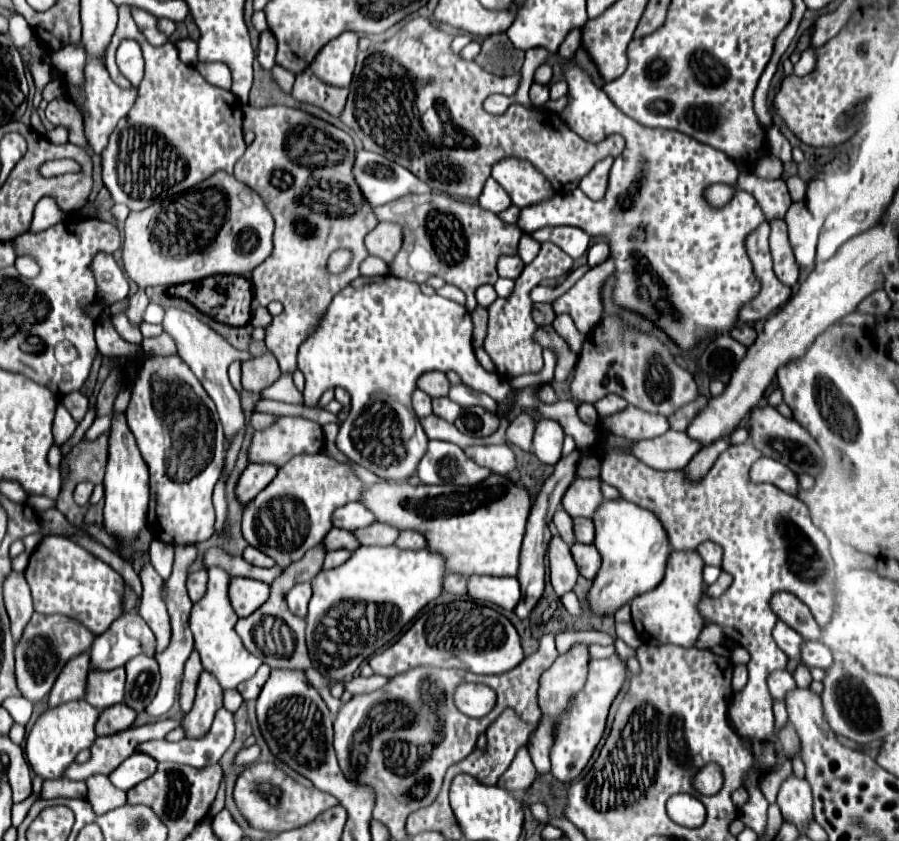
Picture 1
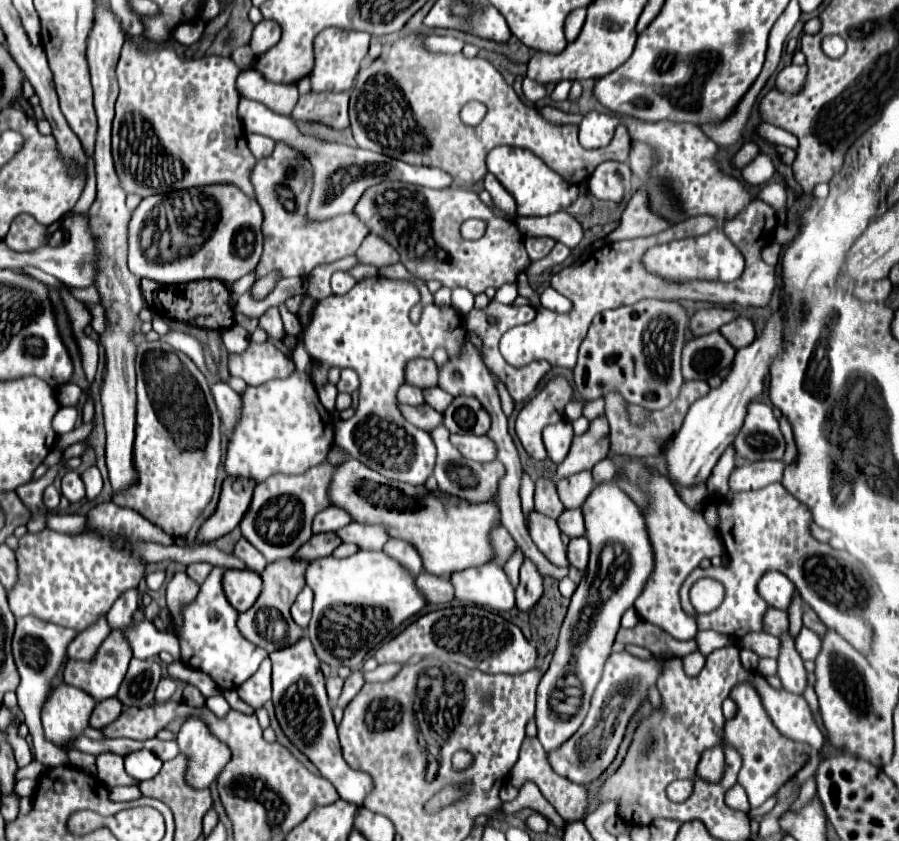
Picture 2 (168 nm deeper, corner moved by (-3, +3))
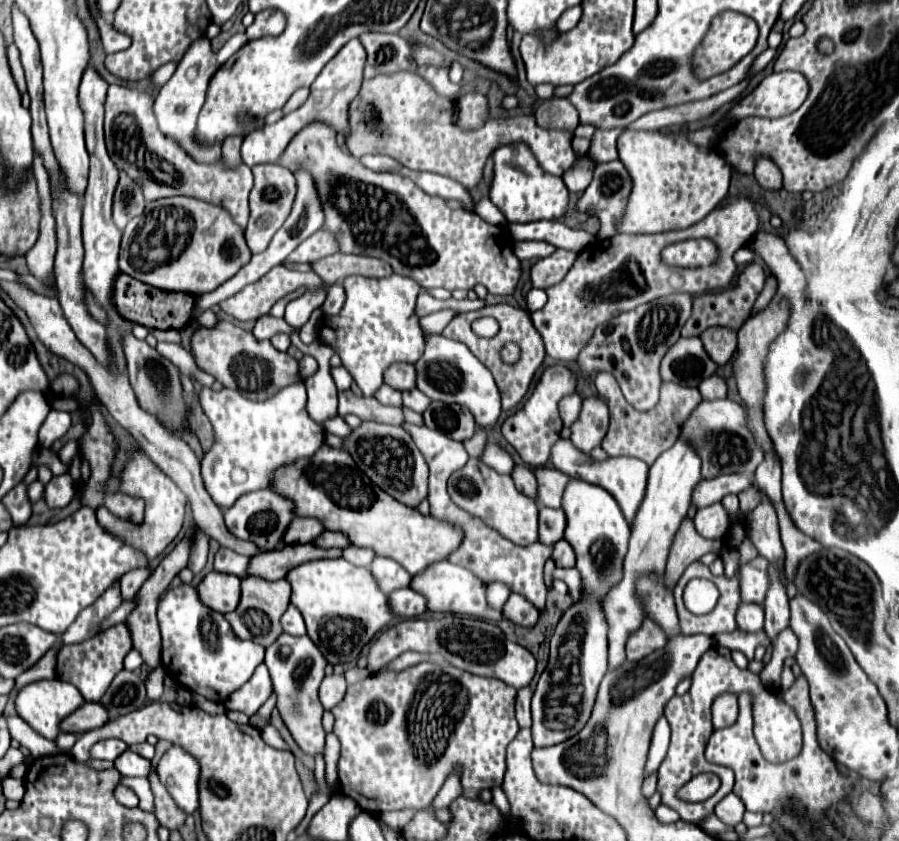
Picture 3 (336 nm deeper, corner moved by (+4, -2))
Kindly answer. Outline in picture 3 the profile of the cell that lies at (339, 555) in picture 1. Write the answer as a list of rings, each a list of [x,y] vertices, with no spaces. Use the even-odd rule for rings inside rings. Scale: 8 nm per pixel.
[[[345,547],[343,551],[343,559],[359,567],[369,567],[369,563],[373,561],[373,555],[375,553],[371,549],[363,549],[363,547]]]

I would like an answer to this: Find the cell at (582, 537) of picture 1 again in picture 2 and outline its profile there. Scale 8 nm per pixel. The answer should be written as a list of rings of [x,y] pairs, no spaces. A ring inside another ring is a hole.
[[[564,510],[564,514],[558,520],[558,526],[564,534],[568,534],[570,538],[578,538],[586,534],[586,526],[584,526],[584,516],[582,510]]]

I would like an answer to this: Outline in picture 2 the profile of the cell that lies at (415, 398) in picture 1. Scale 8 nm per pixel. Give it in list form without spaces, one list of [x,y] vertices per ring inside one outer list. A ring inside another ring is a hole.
[[[404,384],[398,390],[398,400],[400,404],[410,404],[410,406],[422,406],[424,404],[424,392],[412,384]]]

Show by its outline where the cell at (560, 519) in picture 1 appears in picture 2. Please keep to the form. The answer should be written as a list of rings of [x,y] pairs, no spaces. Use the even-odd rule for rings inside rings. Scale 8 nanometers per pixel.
[[[538,480],[536,482],[536,510],[548,518],[558,520],[564,512],[564,504],[558,498],[558,492],[550,480]]]

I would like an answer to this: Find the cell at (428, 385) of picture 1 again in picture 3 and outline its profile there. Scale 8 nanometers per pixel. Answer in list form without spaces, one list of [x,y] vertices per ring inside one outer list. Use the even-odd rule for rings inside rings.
[[[393,363],[385,375],[383,381],[399,391],[409,391],[415,387],[415,367],[411,363]]]

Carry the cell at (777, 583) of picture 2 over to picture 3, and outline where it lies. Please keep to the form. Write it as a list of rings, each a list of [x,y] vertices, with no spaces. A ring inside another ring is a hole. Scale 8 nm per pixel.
[[[757,555],[757,559],[751,559],[747,565],[741,565],[739,587],[741,587],[741,599],[745,603],[761,605],[765,601],[765,593],[769,587],[767,565],[769,561],[763,555]]]

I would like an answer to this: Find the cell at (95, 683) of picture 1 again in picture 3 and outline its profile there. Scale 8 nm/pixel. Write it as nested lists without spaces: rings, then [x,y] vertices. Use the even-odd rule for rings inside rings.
[[[123,623],[115,625],[99,633],[97,637],[87,639],[85,643],[63,645],[57,655],[57,675],[61,681],[73,683],[81,691],[85,701],[99,701],[105,695],[107,687],[111,685],[113,677],[123,669],[123,659],[131,649],[133,645],[131,645],[129,629]]]

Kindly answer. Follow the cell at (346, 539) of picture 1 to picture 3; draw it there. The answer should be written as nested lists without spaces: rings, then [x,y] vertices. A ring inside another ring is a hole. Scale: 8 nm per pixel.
[[[313,543],[305,545],[285,545],[281,551],[267,551],[255,555],[249,561],[249,573],[257,575],[265,581],[277,581],[289,573],[289,569],[313,561],[313,559],[337,559],[341,557],[343,549],[321,549]]]

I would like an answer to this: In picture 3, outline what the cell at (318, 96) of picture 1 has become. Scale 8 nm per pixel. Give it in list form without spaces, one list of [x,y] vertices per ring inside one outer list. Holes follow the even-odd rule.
[[[311,123],[301,129],[277,161],[291,173],[299,169],[309,171],[317,183],[317,195],[321,195],[321,207],[325,211],[323,229],[337,235],[341,243],[341,253],[367,255],[381,261],[387,261],[395,273],[415,279],[421,287],[445,287],[453,289],[473,289],[481,283],[493,295],[511,295],[519,275],[519,259],[513,253],[513,239],[505,227],[485,223],[477,213],[463,209],[449,209],[441,197],[431,197],[419,189],[409,177],[397,173],[377,173],[369,171],[359,159],[345,155],[335,143],[335,131],[325,123]]]

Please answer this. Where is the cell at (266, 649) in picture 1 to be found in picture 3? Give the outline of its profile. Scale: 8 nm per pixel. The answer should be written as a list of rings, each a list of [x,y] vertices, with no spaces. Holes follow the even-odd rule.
[[[245,577],[241,579],[241,601],[235,611],[225,613],[225,619],[229,621],[237,637],[269,647],[283,633],[279,619],[289,605],[289,595],[291,595],[291,585],[285,579],[265,581],[261,577]]]

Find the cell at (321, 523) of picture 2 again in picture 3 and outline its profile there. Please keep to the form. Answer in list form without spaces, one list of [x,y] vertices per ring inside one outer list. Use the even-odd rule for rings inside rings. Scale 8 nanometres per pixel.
[[[295,517],[293,523],[289,523],[289,531],[285,531],[285,545],[301,545],[311,543],[319,533],[323,531],[323,525],[317,523],[317,519],[311,517]]]

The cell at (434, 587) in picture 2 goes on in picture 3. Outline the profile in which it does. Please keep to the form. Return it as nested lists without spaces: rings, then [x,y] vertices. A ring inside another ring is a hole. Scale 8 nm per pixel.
[[[409,587],[393,591],[387,599],[389,599],[389,607],[395,617],[417,617],[427,611],[425,597],[421,597],[419,593],[415,593]]]

